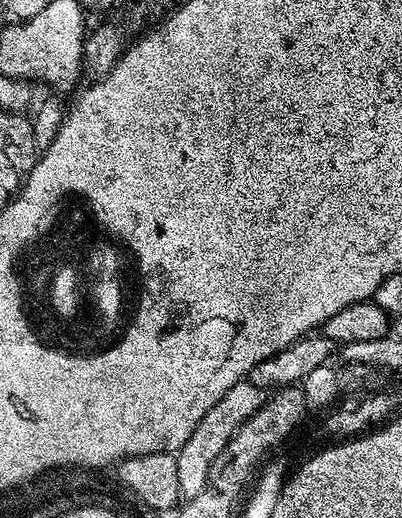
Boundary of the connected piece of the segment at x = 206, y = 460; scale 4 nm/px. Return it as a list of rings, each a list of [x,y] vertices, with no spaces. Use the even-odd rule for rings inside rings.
[[[245,380],[234,384],[234,388],[230,388],[230,392],[226,392],[226,396],[222,396],[222,400],[218,400],[218,404],[214,404],[214,408],[206,412],[206,416],[202,416],[198,428],[190,432],[190,440],[186,440],[186,444],[182,444],[182,448],[176,454],[179,484],[185,499],[198,496],[198,492],[206,488],[206,476],[214,460],[218,460],[220,453],[227,448],[228,441],[235,434],[239,434],[240,429],[264,407],[265,401],[265,391],[255,387],[249,380]]]

